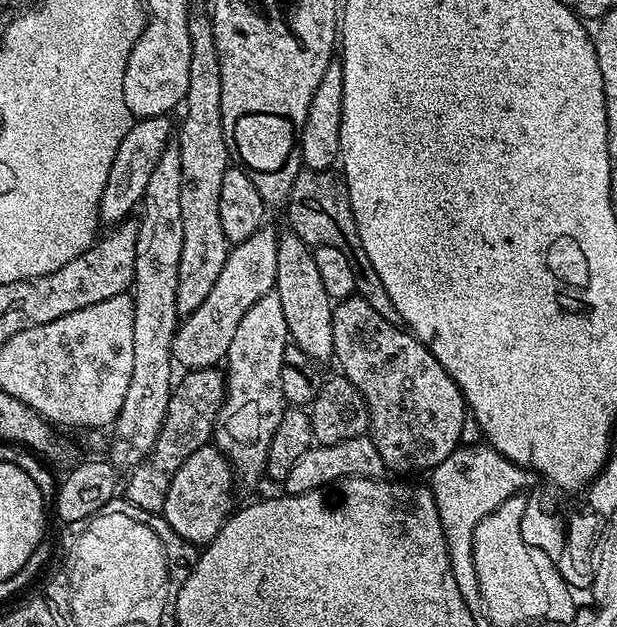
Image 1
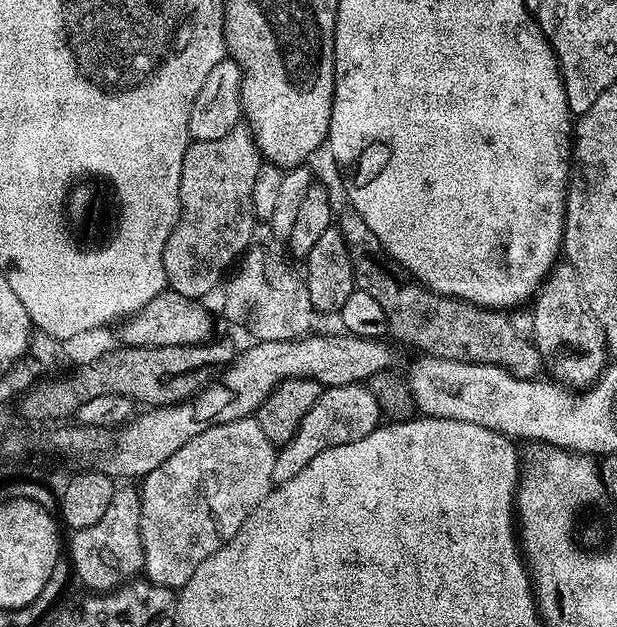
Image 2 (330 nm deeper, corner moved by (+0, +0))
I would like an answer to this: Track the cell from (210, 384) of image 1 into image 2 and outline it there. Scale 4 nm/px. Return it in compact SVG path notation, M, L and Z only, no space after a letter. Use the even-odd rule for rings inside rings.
M117 487L114 498L110 498L110 506L106 506L102 518L94 522L94 526L75 529L72 536L72 568L76 576L85 584L85 589L96 594L107 594L125 583L126 578L137 575L144 567L144 547L140 545L140 493L134 487Z

